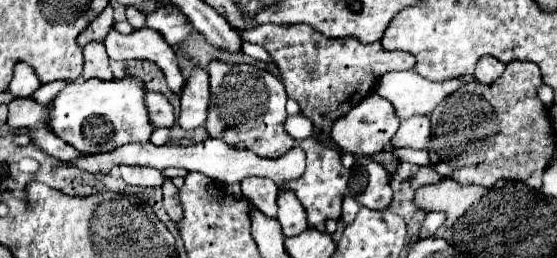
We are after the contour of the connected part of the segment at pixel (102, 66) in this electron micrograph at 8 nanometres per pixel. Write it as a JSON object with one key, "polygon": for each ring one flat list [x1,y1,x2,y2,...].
{"polygon":[[86,44,84,48,84,74,82,78,100,78,112,80,112,70,108,66,108,54,102,44]]}

